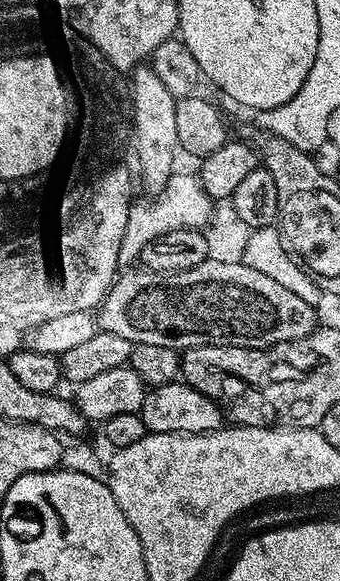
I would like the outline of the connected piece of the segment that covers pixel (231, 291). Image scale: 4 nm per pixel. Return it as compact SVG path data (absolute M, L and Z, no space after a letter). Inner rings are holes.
M205 259L200 265L192 265L183 271L137 270L123 270L96 311L97 326L101 330L116 333L116 337L124 337L132 344L168 346L179 353L187 347L223 345L265 349L275 347L277 343L296 341L316 329L316 311L308 305L308 301L284 289L284 285L272 281L272 277L260 273L260 269L252 269L243 262L228 264L225 261Z

